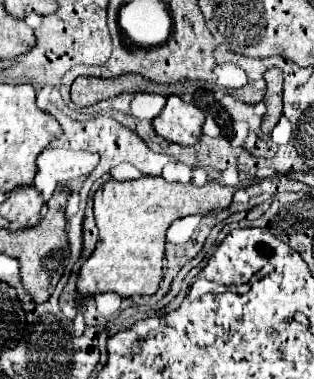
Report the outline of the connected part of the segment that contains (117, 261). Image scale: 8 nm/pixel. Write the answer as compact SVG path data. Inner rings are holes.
M142 176L132 182L118 182L108 180L104 186L100 186L94 194L94 216L96 226L100 230L100 238L96 244L96 250L92 256L82 264L80 276L78 276L78 292L92 296L100 292L116 292L122 298L130 298L134 294L138 296L150 296L158 290L158 284L162 280L162 268L164 268L164 238L168 226L176 218L184 218L190 214L208 214L218 208L228 208L232 202L232 194L236 188L222 186L216 182L208 182L204 186L194 184L180 184L180 182L166 182L162 176Z

